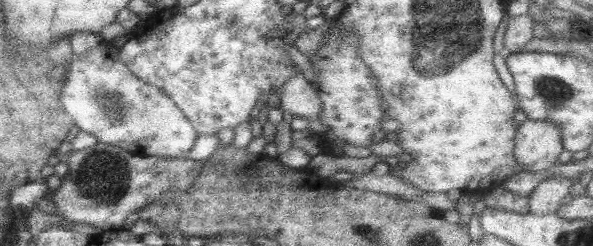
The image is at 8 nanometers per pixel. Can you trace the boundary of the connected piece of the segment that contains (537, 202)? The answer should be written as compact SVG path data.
M559 173L544 178L527 195L528 214L532 216L554 215L560 206L560 200L570 193L570 186L573 182Z

